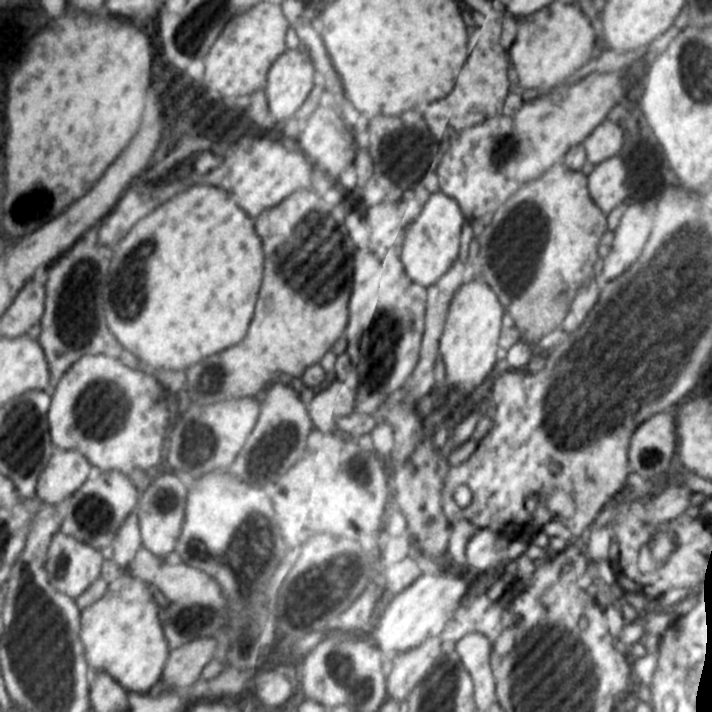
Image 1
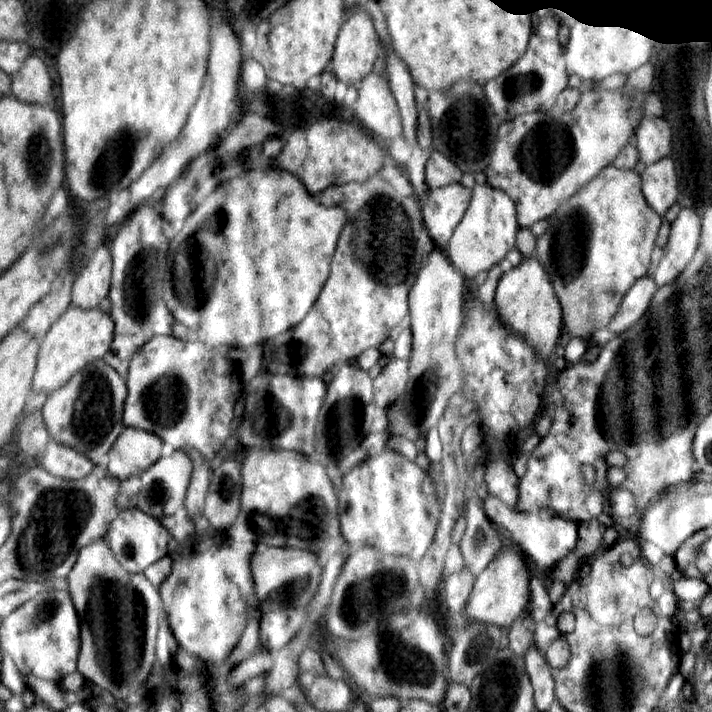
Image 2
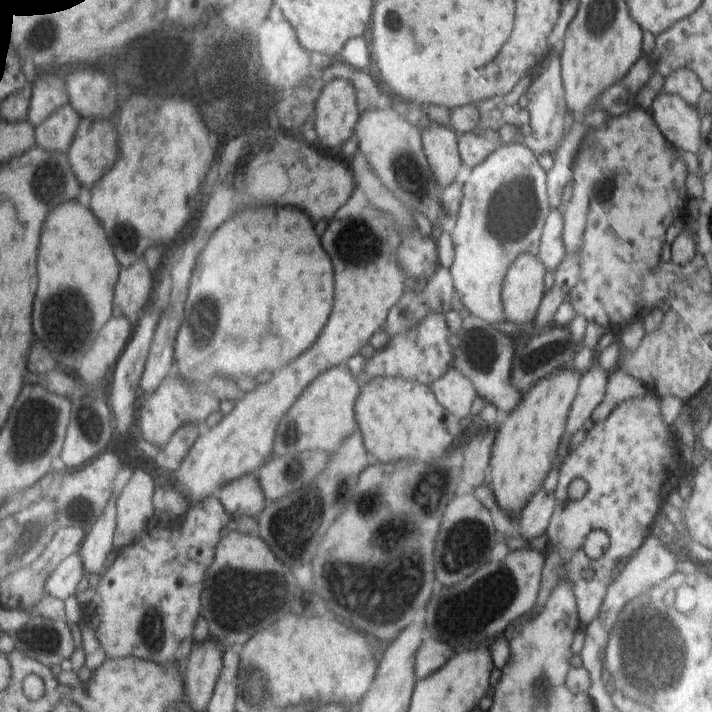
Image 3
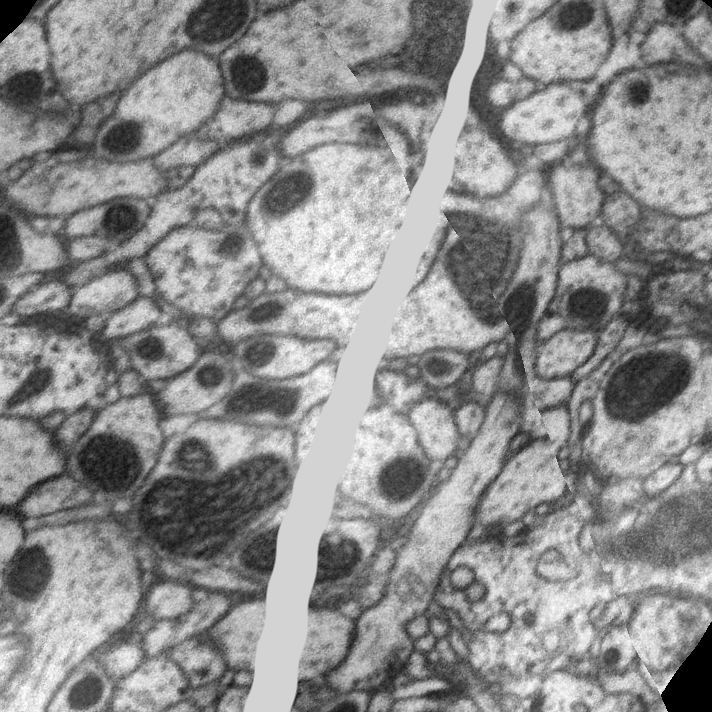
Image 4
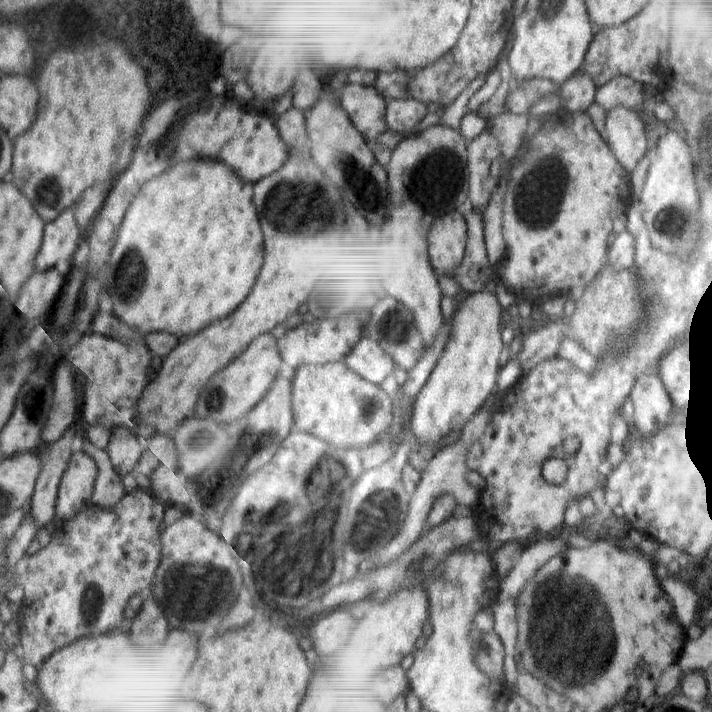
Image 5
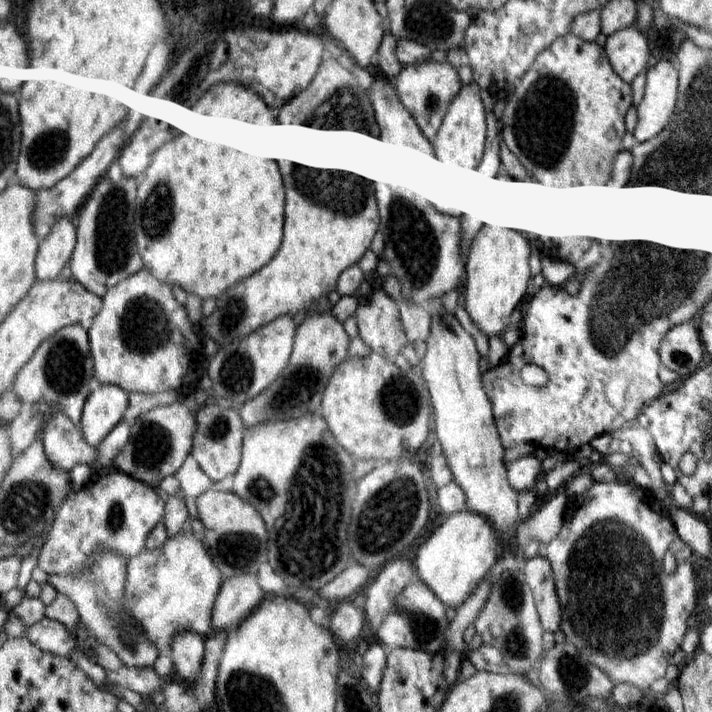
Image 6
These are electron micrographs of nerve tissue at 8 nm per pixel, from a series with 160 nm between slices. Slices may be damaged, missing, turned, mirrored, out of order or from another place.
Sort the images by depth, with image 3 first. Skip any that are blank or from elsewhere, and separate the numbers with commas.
3, 5, 4, 6, 1, 2

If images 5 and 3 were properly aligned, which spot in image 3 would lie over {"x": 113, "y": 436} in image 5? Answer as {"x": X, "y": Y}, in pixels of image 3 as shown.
{"x": 168, "y": 442}

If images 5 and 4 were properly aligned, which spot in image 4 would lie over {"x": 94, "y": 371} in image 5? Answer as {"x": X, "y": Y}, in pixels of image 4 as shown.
{"x": 183, "y": 265}

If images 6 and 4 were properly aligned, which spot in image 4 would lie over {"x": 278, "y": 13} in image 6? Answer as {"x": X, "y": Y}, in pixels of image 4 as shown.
{"x": 520, "y": 115}

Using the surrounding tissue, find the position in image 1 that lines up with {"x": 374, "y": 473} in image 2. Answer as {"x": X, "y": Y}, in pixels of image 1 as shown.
{"x": 302, "y": 490}

